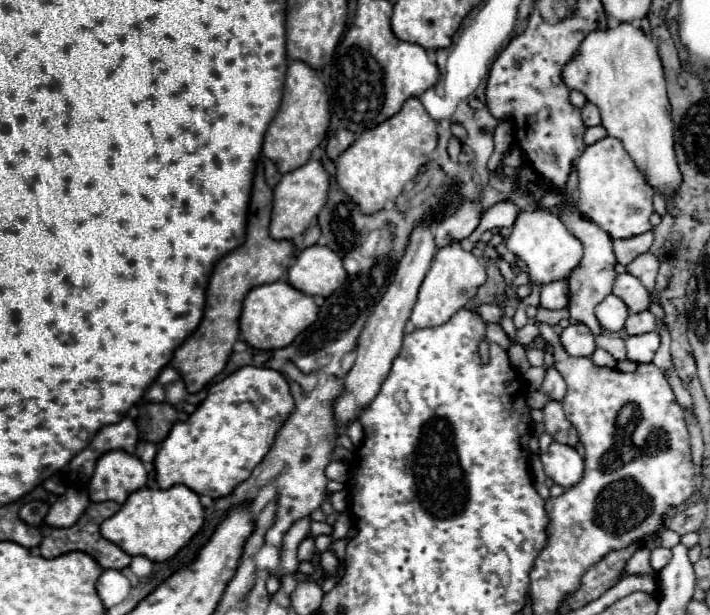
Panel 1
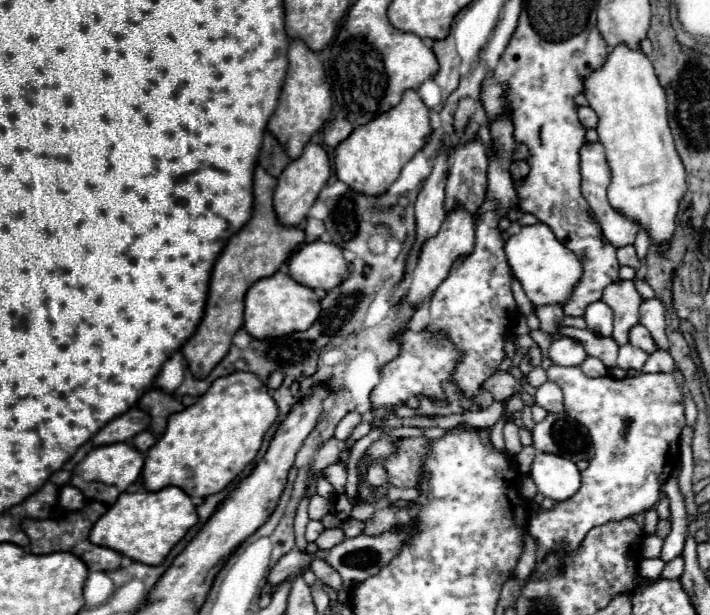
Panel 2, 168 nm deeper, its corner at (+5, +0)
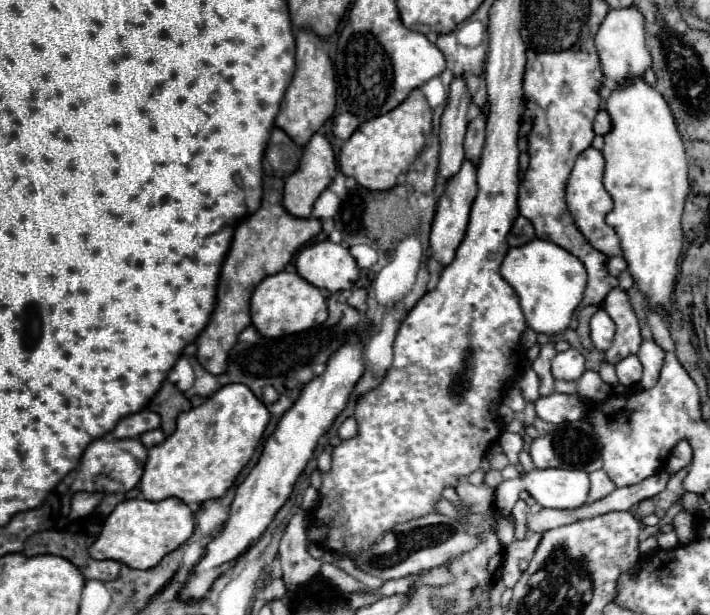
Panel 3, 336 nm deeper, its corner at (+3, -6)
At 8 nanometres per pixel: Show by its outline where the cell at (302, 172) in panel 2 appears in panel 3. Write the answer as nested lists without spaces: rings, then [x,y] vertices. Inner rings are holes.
[[[314,134],[314,138],[304,146],[304,152],[302,152],[298,170],[286,178],[282,206],[284,206],[292,216],[296,216],[296,218],[310,218],[312,206],[314,206],[316,198],[330,186],[330,182],[334,180],[334,176],[336,176],[334,150],[332,150],[330,142],[328,142],[322,134]]]

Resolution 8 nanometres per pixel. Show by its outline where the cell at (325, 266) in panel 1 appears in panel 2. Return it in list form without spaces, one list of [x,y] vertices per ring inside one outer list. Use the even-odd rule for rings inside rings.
[[[332,242],[302,244],[288,262],[290,276],[308,288],[336,288],[348,274],[342,250]]]

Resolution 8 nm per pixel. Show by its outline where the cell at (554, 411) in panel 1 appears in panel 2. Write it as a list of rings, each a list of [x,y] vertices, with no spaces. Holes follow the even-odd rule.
[[[548,414],[532,430],[532,446],[538,452],[564,456],[572,462],[590,460],[594,456],[588,430],[568,414]]]

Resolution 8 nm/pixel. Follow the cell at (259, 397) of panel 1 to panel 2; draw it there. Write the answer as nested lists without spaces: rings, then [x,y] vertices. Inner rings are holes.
[[[234,372],[212,382],[208,392],[192,406],[168,420],[162,438],[146,452],[142,480],[148,490],[176,486],[188,496],[206,498],[222,492],[254,458],[278,406],[268,388],[250,372]]]

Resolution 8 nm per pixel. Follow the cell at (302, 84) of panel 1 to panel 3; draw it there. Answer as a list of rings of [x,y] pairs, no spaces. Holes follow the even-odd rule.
[[[300,30],[296,34],[296,72],[282,100],[280,112],[276,116],[276,126],[282,128],[298,146],[306,146],[312,134],[334,114],[336,108],[336,84],[334,68],[328,54],[322,50],[322,42],[316,34]]]

